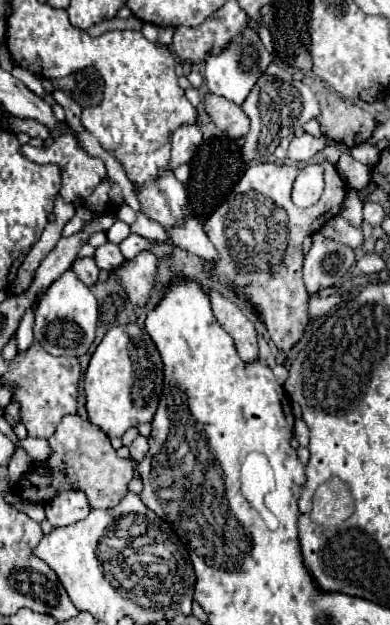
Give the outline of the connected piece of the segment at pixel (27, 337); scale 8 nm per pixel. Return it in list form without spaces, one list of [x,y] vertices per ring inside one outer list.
[[[34,306],[26,312],[26,316],[20,322],[20,328],[16,332],[16,348],[18,352],[28,350],[34,344],[34,334],[32,334],[32,322],[34,322]]]

